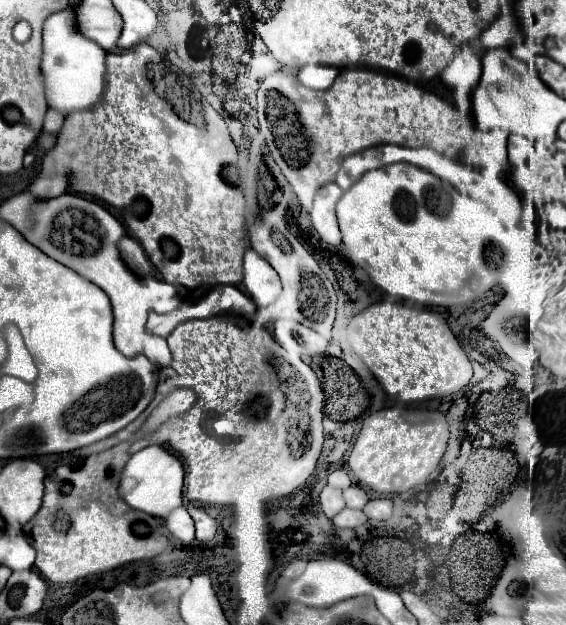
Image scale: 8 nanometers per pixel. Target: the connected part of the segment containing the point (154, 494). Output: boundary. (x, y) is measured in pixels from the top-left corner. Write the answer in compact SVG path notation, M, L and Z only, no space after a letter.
M152 445L152 447L146 447L146 449L134 453L128 459L128 463L122 471L122 477L120 477L118 495L132 509L148 513L152 517L166 519L172 509L182 507L182 479L184 479L184 467L178 461L178 457L168 453L164 447Z

